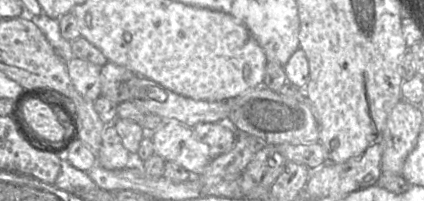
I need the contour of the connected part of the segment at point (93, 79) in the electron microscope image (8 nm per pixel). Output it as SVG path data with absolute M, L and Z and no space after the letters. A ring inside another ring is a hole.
M77 57L67 63L68 75L76 90L84 97L95 101L101 95L101 67Z

